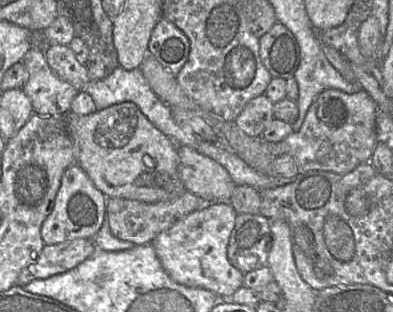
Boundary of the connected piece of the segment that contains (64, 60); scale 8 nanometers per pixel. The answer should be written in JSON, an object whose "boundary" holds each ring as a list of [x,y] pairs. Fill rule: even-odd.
{"boundary":[[[48,44],[45,57],[55,74],[79,91],[90,81],[86,66],[77,60],[69,45]]]}

